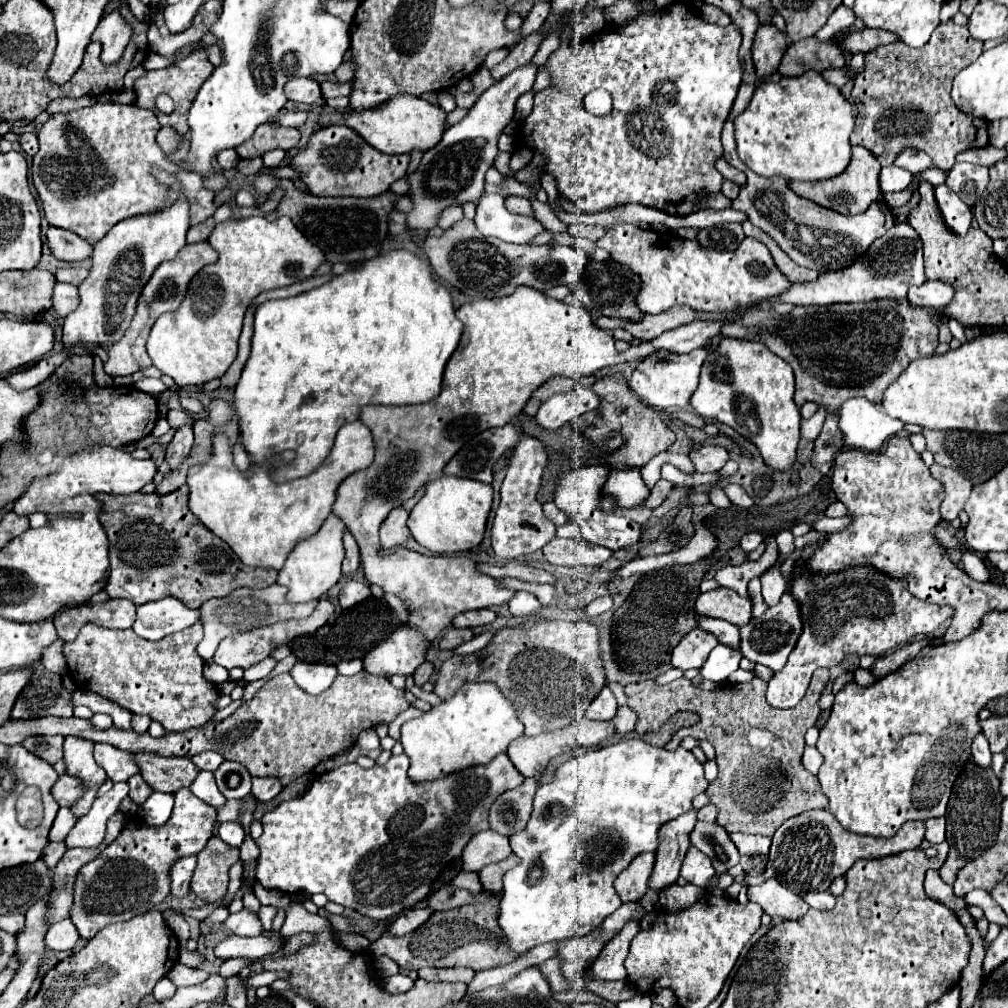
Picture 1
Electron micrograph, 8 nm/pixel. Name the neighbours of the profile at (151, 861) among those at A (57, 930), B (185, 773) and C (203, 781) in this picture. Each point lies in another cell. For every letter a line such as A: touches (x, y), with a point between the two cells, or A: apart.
A: touches (75, 927)
B: touches (181, 789)
C: touches (201, 799)

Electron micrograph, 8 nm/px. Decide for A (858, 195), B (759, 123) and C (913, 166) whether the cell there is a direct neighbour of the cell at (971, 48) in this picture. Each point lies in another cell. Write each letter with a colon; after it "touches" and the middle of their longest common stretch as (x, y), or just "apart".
A: touches (871, 153)
B: touches (854, 124)
C: touches (915, 149)

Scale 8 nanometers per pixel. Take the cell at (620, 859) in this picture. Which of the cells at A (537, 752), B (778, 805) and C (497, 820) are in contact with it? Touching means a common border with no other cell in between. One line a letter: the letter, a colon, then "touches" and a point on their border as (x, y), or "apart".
A: touches (591, 748)
B: touches (672, 750)
C: touches (530, 813)

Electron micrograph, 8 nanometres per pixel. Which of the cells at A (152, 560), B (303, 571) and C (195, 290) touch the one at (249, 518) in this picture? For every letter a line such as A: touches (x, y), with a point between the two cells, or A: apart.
A: touches (221, 538)
B: touches (304, 538)
C: apart

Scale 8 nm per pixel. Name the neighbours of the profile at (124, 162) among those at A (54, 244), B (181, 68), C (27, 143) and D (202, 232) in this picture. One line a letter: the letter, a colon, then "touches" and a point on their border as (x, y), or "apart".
A: touches (73, 233)
B: touches (150, 110)
C: touches (38, 144)
D: touches (201, 223)

